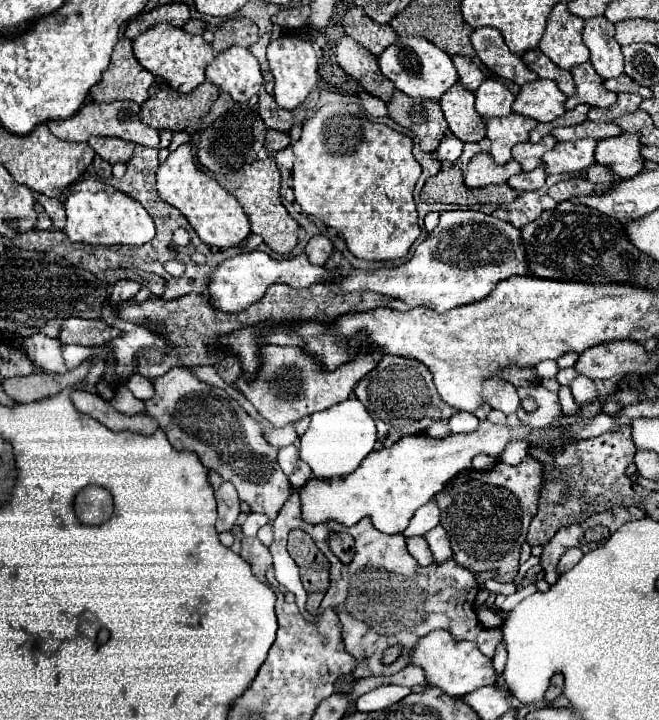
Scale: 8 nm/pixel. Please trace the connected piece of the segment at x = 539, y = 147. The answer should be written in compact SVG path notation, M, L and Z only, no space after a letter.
M546 135L546 137L544 137L542 141L538 141L538 143L530 143L530 141L518 143L518 145L512 147L512 157L522 165L524 171L532 171L534 167L540 165L542 155L544 155L546 151L550 151L554 145L556 145L556 139L554 139L552 135Z

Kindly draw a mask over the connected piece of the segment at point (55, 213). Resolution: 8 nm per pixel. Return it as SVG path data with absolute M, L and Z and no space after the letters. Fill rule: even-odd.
M36 195L36 201L46 209L48 217L52 219L52 225L56 231L62 231L64 229L64 223L66 223L66 213L64 213L64 205L58 201L58 199L52 199L52 197L44 197L44 195Z

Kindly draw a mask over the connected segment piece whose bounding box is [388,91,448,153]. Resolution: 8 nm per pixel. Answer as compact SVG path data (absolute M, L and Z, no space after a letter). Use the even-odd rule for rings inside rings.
M402 91L392 93L392 101L388 103L388 117L416 133L416 137L420 139L420 147L426 153L438 149L448 129L438 101L414 99L404 95Z

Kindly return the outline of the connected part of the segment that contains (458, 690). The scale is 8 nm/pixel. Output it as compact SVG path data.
M432 631L418 643L418 647L412 653L412 665L418 665L424 669L426 679L430 685L440 687L450 697L462 697L466 693L472 693L484 685L494 685L496 675L492 661L486 659L474 643L454 643L446 631Z

